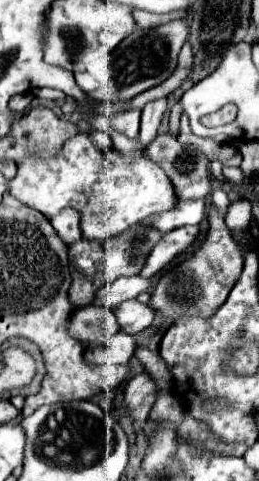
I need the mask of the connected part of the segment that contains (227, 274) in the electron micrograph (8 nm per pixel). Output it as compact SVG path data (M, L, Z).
M211 204L207 212L209 230L205 240L199 244L199 248L181 264L167 270L155 284L149 300L149 308L159 316L159 330L167 330L177 318L183 316L199 316L199 318L211 318L215 310L225 302L225 298L231 292L231 286L239 278L243 270L243 254L237 250L237 244L231 238L229 228L225 226L225 220L221 218L219 210Z

